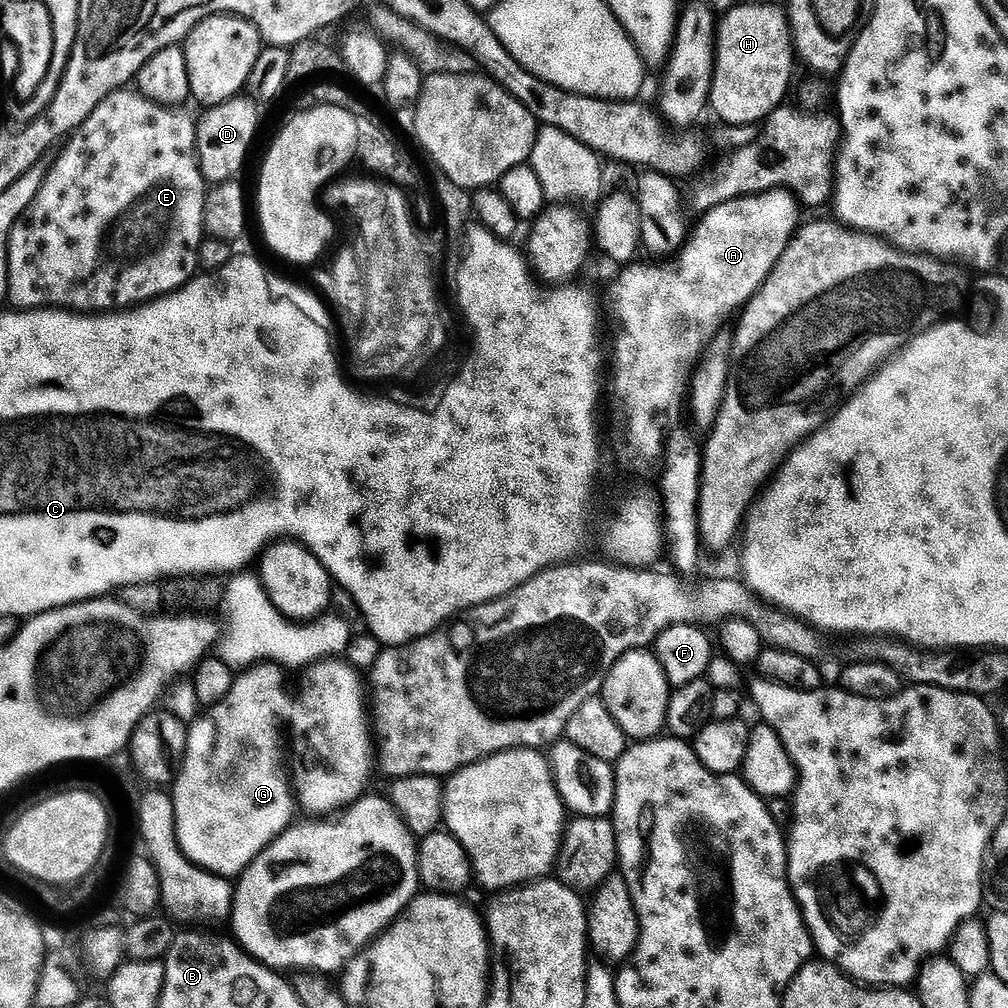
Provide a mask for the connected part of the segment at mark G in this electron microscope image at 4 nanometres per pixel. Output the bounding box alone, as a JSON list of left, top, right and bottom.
[170,662,298,878]

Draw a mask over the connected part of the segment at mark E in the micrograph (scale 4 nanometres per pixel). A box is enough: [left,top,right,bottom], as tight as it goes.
[7,90,210,314]

